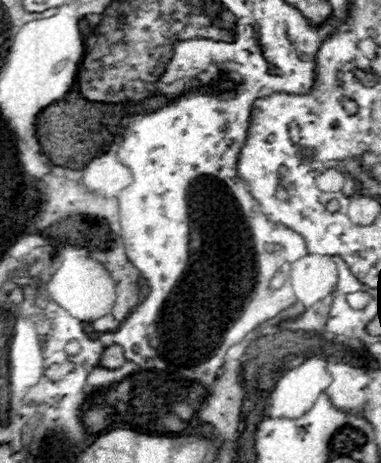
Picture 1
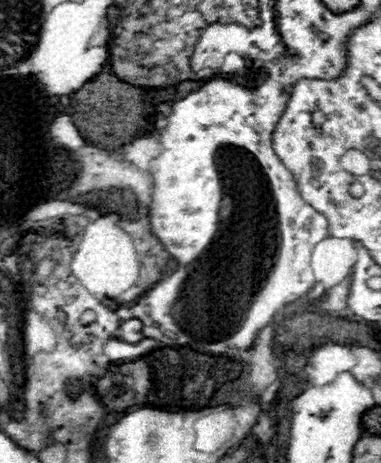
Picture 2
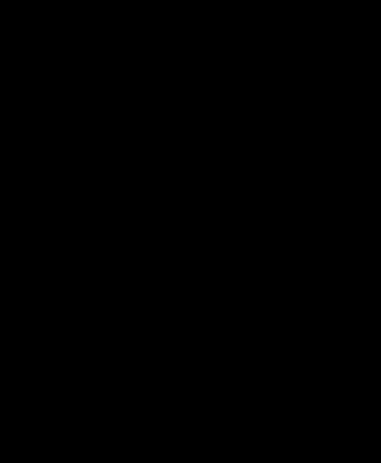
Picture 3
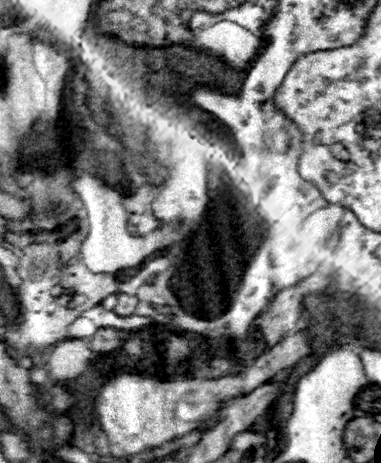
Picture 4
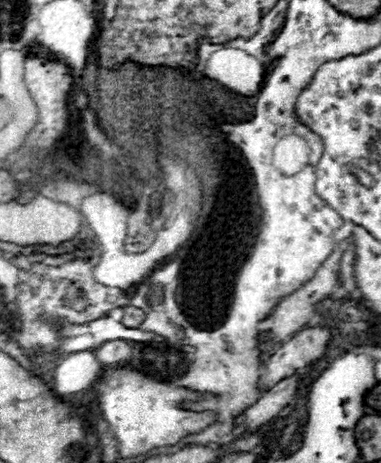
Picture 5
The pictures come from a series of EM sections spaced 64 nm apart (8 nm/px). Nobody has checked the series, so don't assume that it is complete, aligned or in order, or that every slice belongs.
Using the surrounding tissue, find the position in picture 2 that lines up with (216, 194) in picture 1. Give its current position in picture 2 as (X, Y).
(249, 167)

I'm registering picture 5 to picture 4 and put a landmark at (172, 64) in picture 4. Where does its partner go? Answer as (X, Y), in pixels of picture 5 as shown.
(180, 85)

